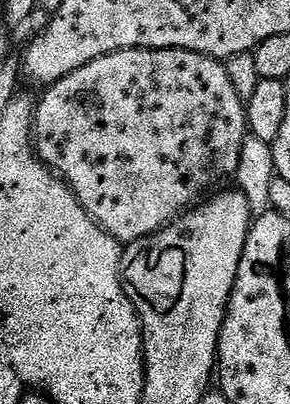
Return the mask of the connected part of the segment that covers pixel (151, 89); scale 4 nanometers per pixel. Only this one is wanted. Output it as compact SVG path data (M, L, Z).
M119 49L116 53L86 63L86 67L78 67L78 71L47 86L43 93L44 98L35 102L32 118L32 139L36 156L53 173L64 178L66 184L76 192L78 203L82 203L84 210L115 241L121 243L137 241L143 237L154 235L160 229L165 229L181 213L188 212L201 198L211 194L217 188L215 185L219 181L224 181L227 177L228 180L235 178L236 168L242 159L242 143L244 138L249 136L246 101L245 98L238 95L227 68L215 57L207 57L185 49Z

